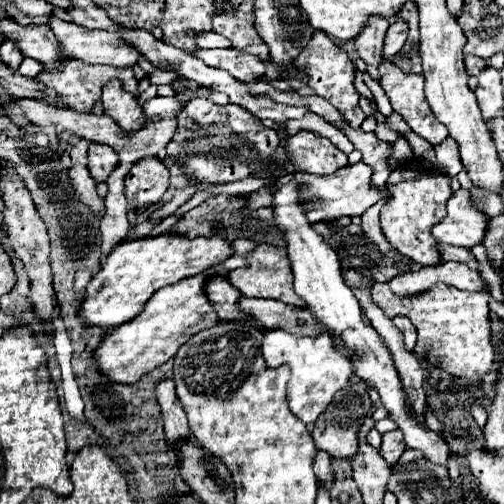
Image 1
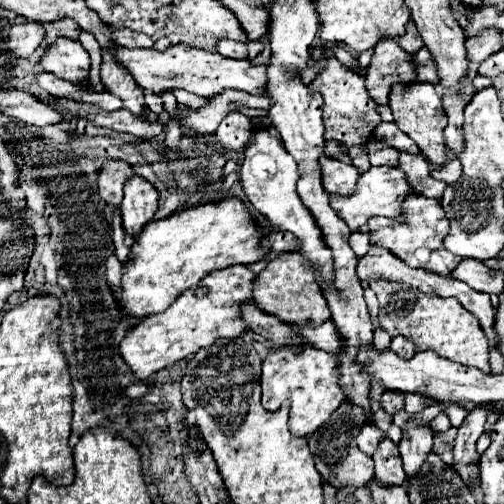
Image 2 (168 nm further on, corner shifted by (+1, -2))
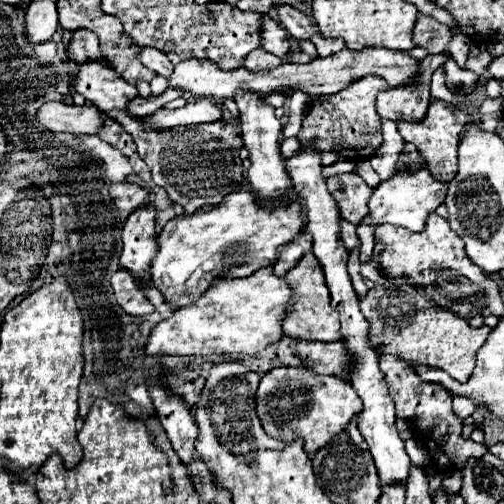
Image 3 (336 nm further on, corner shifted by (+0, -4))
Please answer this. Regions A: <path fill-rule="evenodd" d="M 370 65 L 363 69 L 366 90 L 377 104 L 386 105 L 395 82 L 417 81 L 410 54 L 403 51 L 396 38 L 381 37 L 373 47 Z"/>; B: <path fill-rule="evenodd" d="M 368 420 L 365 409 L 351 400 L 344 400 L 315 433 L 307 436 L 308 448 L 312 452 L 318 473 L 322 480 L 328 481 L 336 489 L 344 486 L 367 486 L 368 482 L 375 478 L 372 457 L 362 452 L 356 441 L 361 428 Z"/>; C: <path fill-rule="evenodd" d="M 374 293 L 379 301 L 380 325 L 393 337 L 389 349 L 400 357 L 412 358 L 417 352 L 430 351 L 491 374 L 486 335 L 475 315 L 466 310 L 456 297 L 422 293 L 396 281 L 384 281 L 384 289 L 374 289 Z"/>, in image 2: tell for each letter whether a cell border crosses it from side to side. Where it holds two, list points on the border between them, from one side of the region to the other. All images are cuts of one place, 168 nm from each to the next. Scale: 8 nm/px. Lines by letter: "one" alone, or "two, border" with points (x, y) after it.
A: one
B: one
C: two, border (393, 337), (396, 334), (407, 336), (413, 342), (414, 348), (417, 351)

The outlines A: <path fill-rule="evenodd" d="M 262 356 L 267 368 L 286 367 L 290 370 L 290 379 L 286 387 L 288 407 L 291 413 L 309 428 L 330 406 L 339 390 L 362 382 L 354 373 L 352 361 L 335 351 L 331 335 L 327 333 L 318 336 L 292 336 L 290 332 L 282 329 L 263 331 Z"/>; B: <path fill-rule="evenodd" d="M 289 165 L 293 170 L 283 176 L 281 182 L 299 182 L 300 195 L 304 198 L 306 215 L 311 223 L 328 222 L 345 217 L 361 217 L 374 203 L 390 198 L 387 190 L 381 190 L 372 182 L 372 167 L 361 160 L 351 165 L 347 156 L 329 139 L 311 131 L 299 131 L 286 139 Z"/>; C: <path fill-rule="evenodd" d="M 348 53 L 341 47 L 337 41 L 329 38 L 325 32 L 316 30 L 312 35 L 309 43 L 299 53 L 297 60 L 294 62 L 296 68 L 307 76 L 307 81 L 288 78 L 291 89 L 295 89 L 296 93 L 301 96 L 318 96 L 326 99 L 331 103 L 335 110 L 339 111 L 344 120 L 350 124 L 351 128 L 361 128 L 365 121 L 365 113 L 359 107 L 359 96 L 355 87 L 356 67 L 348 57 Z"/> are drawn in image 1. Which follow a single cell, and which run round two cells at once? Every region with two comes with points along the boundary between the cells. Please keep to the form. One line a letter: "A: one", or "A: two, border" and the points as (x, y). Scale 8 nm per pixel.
A: one
B: two, border (350, 164), (325, 175), (292, 170)
C: one

